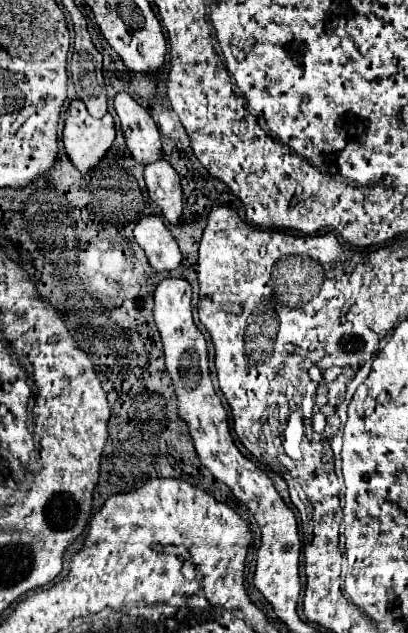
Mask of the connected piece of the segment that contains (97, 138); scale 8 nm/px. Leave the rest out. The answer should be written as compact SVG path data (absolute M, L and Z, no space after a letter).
M80 99L70 101L64 123L64 147L80 173L92 169L106 155L114 137L114 119L110 113L94 119Z

